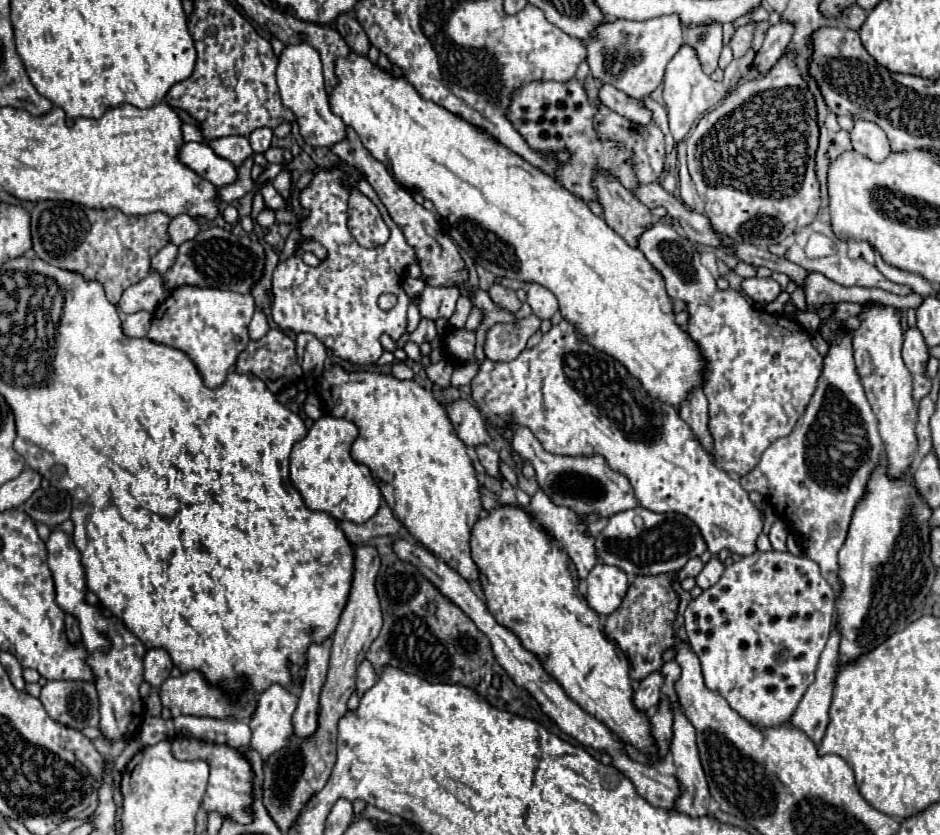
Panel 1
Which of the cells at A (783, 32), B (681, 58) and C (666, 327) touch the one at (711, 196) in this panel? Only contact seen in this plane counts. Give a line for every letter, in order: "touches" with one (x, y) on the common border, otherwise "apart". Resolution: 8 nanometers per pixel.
A: touches (770, 68)
B: touches (705, 114)
C: apart

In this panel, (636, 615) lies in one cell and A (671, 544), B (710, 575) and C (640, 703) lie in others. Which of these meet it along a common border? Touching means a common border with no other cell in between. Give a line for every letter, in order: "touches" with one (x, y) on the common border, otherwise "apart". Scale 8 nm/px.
A: touches (652, 575)
B: apart
C: touches (648, 675)

